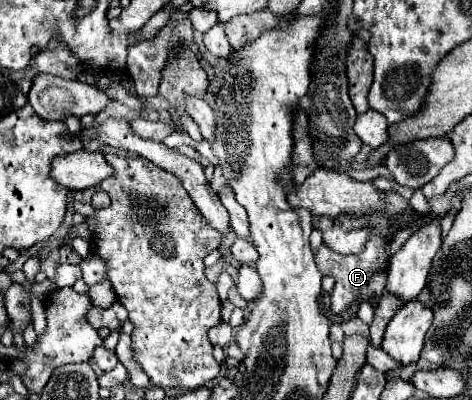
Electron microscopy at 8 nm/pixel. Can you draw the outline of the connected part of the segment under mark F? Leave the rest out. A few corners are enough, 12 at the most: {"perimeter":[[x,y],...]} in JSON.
{"perimeter":[[370,238],[356,256],[324,244],[316,266],[332,276],[334,314],[384,294],[386,238]]}

